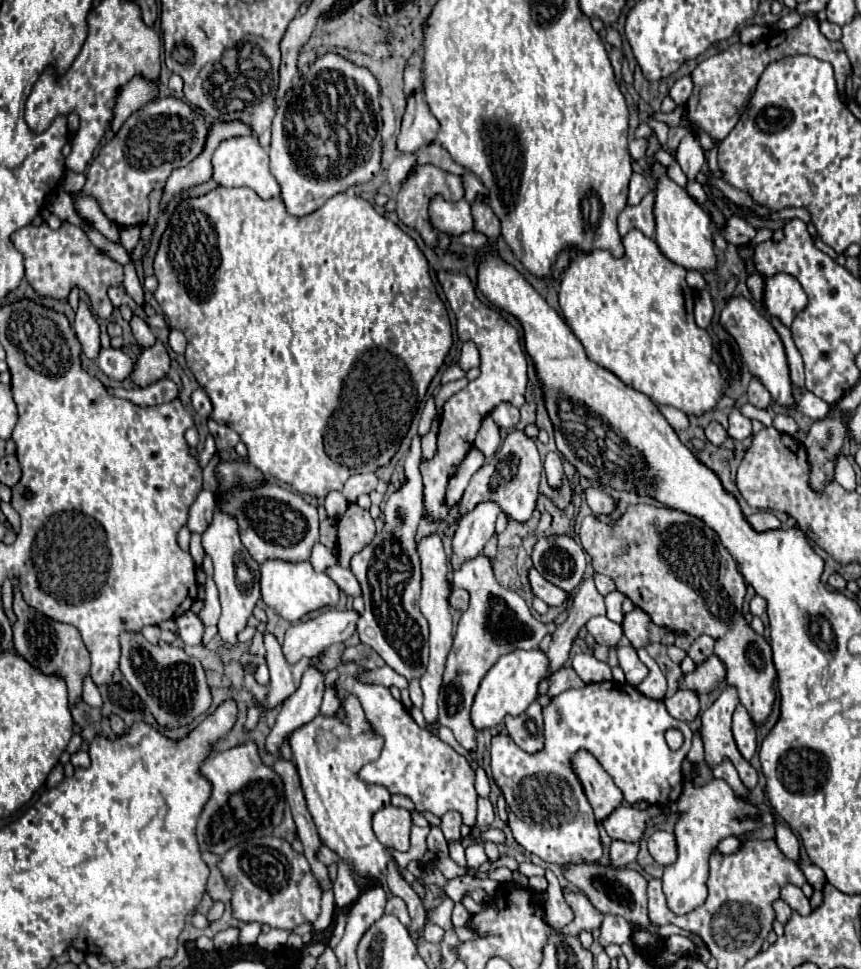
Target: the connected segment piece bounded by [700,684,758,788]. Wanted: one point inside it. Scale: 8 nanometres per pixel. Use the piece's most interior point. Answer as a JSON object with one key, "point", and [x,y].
{"point":[716,721]}

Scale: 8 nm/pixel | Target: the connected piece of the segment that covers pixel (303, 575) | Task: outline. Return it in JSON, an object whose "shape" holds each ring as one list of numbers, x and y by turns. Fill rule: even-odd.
{"shape":[[266,560,260,568,260,586,262,600,266,606,274,608,278,616,288,622,298,622,308,612,314,612,324,606,336,606,340,600,340,590,336,582,326,572,316,572,310,562,284,562,284,560]]}

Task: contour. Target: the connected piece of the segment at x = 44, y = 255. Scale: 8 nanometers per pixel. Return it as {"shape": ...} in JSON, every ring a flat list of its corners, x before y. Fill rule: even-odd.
{"shape":[[64,220,58,230,48,228,48,224,26,226,16,230,10,240,24,256,24,276,38,296,66,300,72,288,80,288,88,294,90,308,98,318,108,318,112,314,114,306,108,298,108,288,122,284,122,264,114,262,110,256,92,246,86,230]]}

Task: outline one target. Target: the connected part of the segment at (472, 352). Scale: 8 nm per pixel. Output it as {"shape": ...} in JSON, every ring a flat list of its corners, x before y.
{"shape":[[466,342,466,344,462,346,462,356,460,356,458,366,460,366,462,370,470,370,472,366,478,366,478,364,480,364,480,356,478,356,476,346,474,346,472,342]]}

